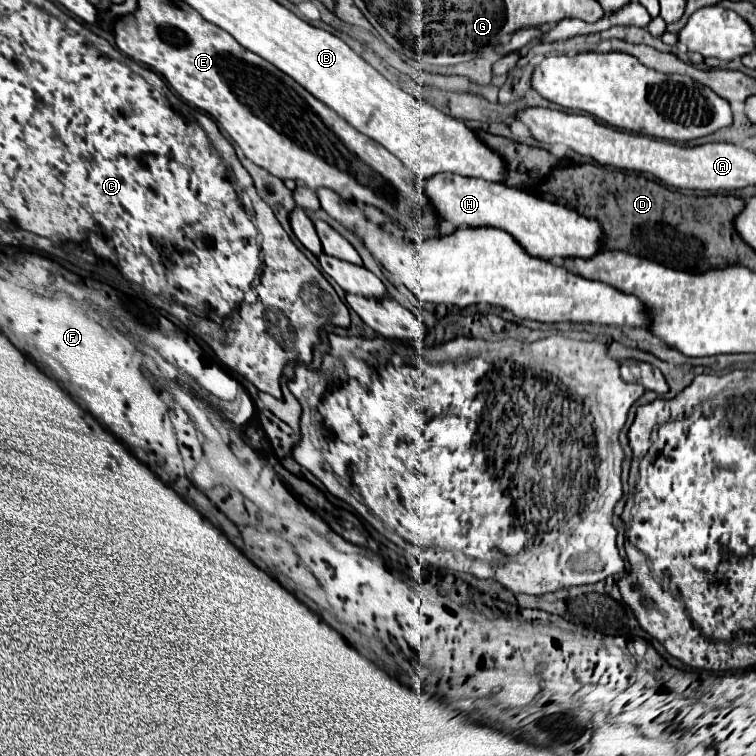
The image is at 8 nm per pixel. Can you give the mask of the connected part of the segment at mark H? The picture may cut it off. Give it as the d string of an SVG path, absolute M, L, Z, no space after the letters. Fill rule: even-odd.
M440 173L424 181L424 191L430 197L432 205L454 227L494 227L508 231L510 235L524 245L532 257L548 259L560 257L568 259L588 259L600 253L604 243L604 231L598 221L592 221L574 209L564 205L544 201L532 193L512 189L504 183L488 183L484 179L472 179L452 173Z

